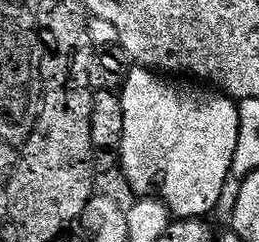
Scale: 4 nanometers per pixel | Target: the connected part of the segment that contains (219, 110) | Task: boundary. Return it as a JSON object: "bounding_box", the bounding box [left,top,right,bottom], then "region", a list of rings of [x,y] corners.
{"bounding_box":[118,68,240,219],"region":[[[129,68],[124,88],[119,90],[124,126],[118,146],[118,169],[128,176],[128,185],[136,195],[163,201],[173,218],[204,219],[209,216],[207,213],[215,211],[232,177],[234,151],[240,145],[240,106],[219,91],[183,89],[172,81],[175,80],[150,69]]]}

